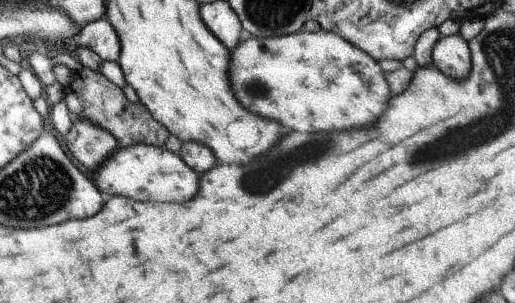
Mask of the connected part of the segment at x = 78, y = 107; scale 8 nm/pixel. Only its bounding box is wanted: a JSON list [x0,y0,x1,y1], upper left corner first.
[62,67,169,147]

